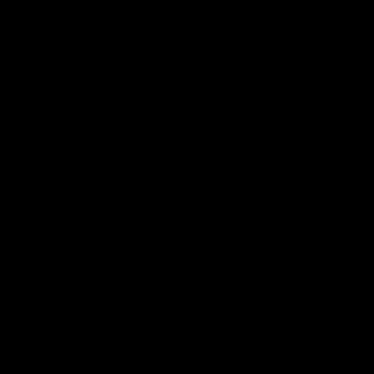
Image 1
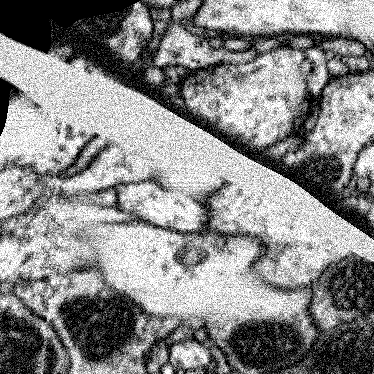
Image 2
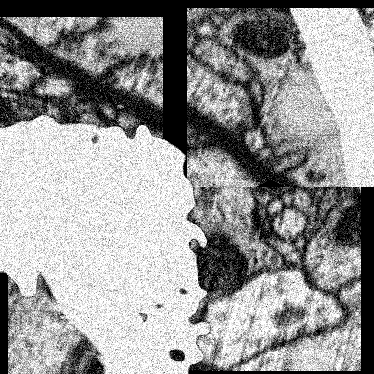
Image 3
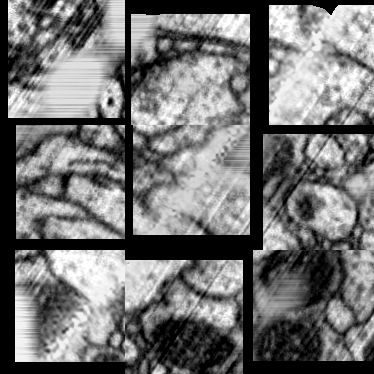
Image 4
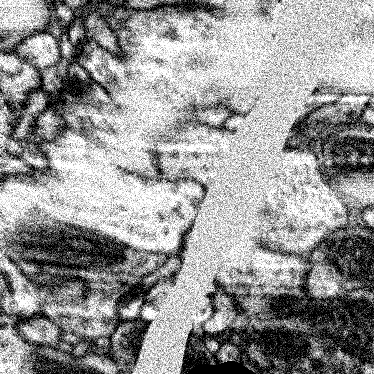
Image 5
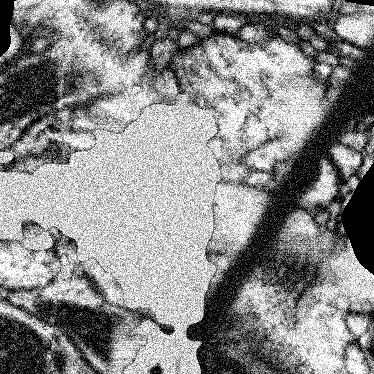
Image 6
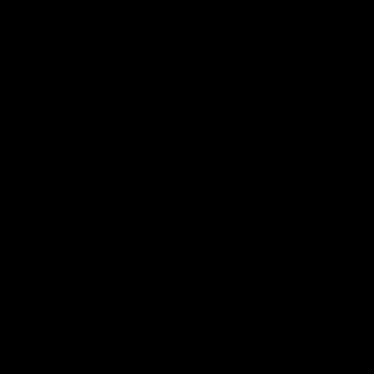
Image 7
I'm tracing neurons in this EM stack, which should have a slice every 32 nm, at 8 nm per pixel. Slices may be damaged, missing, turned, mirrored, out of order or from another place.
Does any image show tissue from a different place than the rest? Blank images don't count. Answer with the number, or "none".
none

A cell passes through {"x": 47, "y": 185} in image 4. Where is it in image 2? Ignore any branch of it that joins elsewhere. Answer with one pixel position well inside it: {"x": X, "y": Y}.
{"x": 105, "y": 199}

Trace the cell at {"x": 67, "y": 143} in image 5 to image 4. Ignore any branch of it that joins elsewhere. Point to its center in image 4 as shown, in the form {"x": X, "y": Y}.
{"x": 114, "y": 205}

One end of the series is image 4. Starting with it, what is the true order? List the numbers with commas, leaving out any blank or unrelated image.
4, 2, 3, 6, 5

